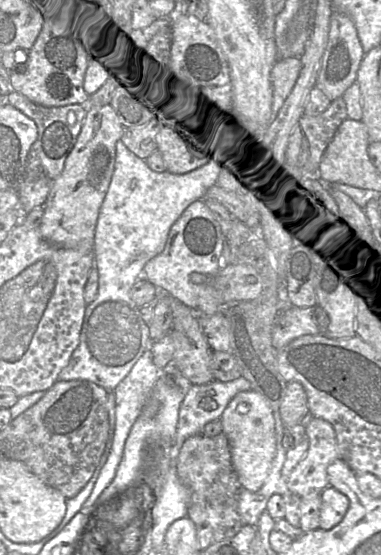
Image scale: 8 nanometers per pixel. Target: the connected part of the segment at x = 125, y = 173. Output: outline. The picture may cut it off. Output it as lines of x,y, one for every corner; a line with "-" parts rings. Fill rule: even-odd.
229,128
229,136
215,155
189,172
174,174
167,169
162,172
150,169
144,159
138,157
125,145
124,134
117,141
114,172
99,211
94,235
94,266
99,273
98,293
86,306
79,345
74,350
68,365
59,373
58,380
86,380
108,391
114,391
139,357
150,349
153,342
150,328
143,319
141,307
131,297
131,289
137,279
143,277
146,263
163,251
172,225
192,202
204,198
208,189
222,178
236,150
236,137

